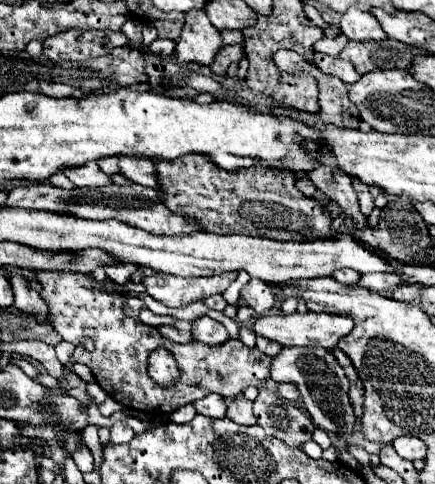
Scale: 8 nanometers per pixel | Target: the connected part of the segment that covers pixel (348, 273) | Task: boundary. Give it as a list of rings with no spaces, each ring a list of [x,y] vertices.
[[[343,268],[343,270],[337,270],[333,272],[333,278],[345,286],[357,286],[361,274],[357,274],[355,270],[349,270],[349,268]]]

